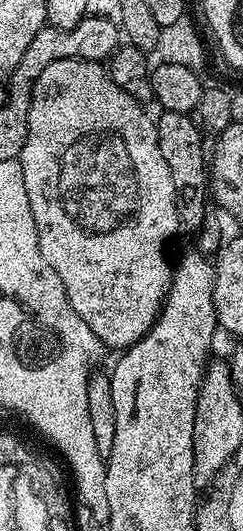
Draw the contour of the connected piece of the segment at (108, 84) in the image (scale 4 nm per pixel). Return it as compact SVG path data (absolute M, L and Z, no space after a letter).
M57 59L39 77L33 86L33 94L29 97L29 116L27 117L27 137L19 156L23 169L23 181L27 189L27 201L31 201L31 217L35 217L35 229L39 233L39 249L59 273L59 281L63 281L63 289L67 299L71 301L71 309L87 321L87 329L97 335L98 344L109 347L134 347L157 322L158 315L169 294L173 283L174 264L169 263L169 255L165 250L169 247L169 239L179 232L177 210L175 209L175 181L171 181L171 169L167 169L167 161L163 161L163 153L159 150L159 137L154 116L145 112L146 108L132 99L109 76L108 70L101 63L93 63L89 59Z

